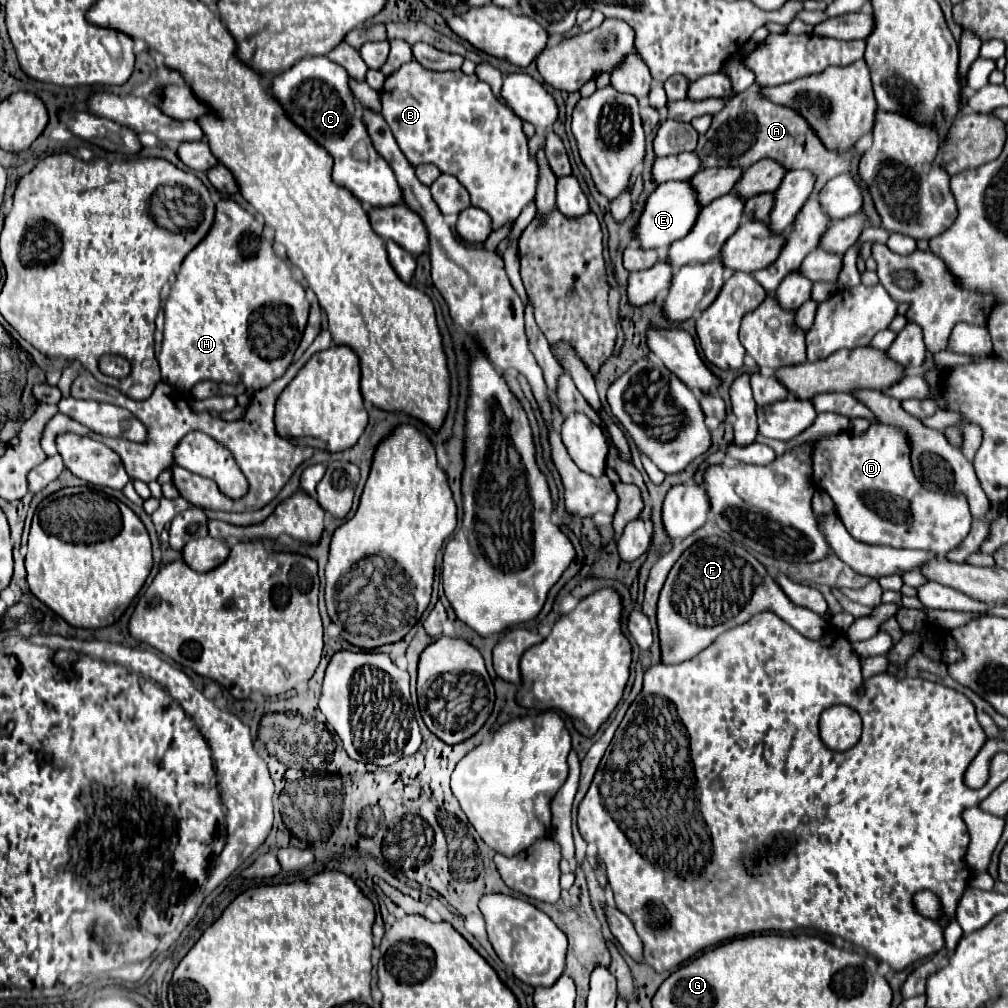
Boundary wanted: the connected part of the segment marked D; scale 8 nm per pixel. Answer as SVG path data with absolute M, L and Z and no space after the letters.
M870 424L870 430L866 430L864 434L860 436L854 436L850 432L842 432L842 434L836 434L836 436L824 436L816 442L814 450L812 450L812 460L814 460L814 472L812 472L812 480L814 484L828 492L830 498L834 500L836 504L836 512L840 516L840 520L844 518L844 526L846 530L860 542L864 544L880 544L880 542L896 542L896 544L884 544L884 546L892 546L892 548L914 548L914 550L930 550L934 554L948 554L950 550L954 550L962 540L964 536L968 536L970 532L970 524L972 524L972 516L970 516L970 510L968 510L968 502L964 496L950 496L950 494L936 494L936 492L930 492L926 490L914 476L912 472L912 466L910 466L910 448L908 448L908 440L906 436L896 430L896 428L890 428L890 426L882 426L882 424Z

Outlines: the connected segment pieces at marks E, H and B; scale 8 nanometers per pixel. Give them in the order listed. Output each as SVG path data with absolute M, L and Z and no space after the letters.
M664 182L646 198L644 210L634 228L634 238L638 240L640 248L644 248L644 250L654 248L664 254L664 250L674 240L680 240L690 232L698 212L700 212L700 206L696 202L694 190L688 182Z
M222 200L216 204L216 220L208 236L184 258L164 306L166 326L158 356L162 380L178 392L188 392L204 380L226 384L236 384L238 380L248 392L256 392L278 380L292 364L292 356L306 328L310 304L302 284L292 278L288 264L276 256L262 232L262 224L250 212L234 200Z
M412 60L386 78L380 100L382 116L412 166L432 162L440 168L440 172L456 176L468 188L472 206L490 214L494 228L508 220L516 220L520 210L534 198L538 166L536 160L528 156L528 140L522 132L522 122L510 108L502 106L494 98L490 86L478 76L466 76L462 70L432 72Z

